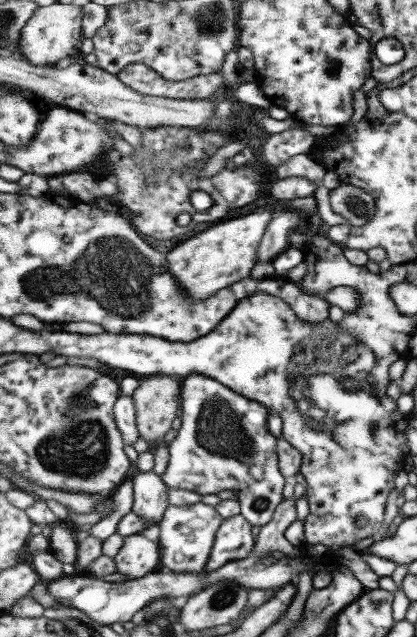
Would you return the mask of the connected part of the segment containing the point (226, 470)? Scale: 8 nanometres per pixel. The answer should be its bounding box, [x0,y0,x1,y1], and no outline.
[162,373,285,527]

